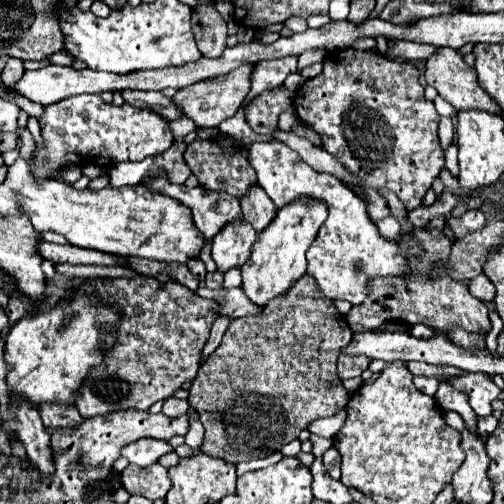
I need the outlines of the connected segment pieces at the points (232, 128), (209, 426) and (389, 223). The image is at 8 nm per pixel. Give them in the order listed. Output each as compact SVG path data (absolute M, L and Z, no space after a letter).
M240 108L232 118L228 118L226 122L220 122L220 126L218 126L218 130L222 132L222 134L228 134L228 136L232 136L238 144L252 144L252 142L256 141L270 141L272 137L266 135L259 135L248 126L248 122L244 120L244 108Z
M308 274L294 284L284 300L274 300L258 316L232 320L222 344L200 366L188 396L190 406L200 414L200 422L206 430L200 452L212 458L222 458L230 464L264 458L296 440L312 420L334 416L352 396L352 392L344 388L336 370L340 348L348 342L350 328L344 316L336 310L334 302L320 292L316 280Z
M390 216L390 218L382 218L382 220L378 220L378 230L380 230L382 236L398 238L398 234L400 234L398 228L400 228L400 226L396 224L396 220L392 220L392 216Z

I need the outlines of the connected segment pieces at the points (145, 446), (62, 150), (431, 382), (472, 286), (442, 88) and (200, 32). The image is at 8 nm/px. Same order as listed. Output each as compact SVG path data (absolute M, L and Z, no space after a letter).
M140 438L128 446L124 446L122 456L128 458L136 466L152 466L158 462L160 456L174 452L174 448L166 440L156 440L156 438Z
M70 96L56 104L44 108L44 114L38 118L40 132L42 132L42 146L36 144L34 148L34 162L30 164L30 172L38 180L58 178L58 172L70 164L118 164L118 162L142 162L148 156L156 156L166 152L174 138L170 130L170 122L160 114L148 108L132 108L130 104L114 106L106 104L100 96Z
M416 376L416 378L414 378L414 386L416 386L420 392L428 394L428 396L434 396L436 390L438 390L438 382L436 382L434 378L424 378L424 376Z
M484 274L472 278L468 282L468 290L474 298L478 298L482 302L492 302L494 300L494 284Z
M440 48L438 54L434 54L432 58L426 60L426 82L430 86L434 86L438 90L438 94L448 100L458 112L464 110L486 110L492 112L496 116L502 116L500 106L490 98L490 94L478 84L478 76L476 70L470 68L464 60L462 54L458 50L450 50L450 48Z
M202 6L192 12L192 32L202 56L218 58L224 52L228 38L226 30L226 22L214 8Z

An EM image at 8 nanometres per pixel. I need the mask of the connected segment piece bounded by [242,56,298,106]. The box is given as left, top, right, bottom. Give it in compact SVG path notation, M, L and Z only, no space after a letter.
M284 56L284 58L276 58L276 60L264 60L260 64L254 66L252 72L252 88L248 92L248 98L245 98L243 106L249 104L252 98L256 98L262 90L266 88L276 88L284 82L284 78L292 72L296 72L296 56Z

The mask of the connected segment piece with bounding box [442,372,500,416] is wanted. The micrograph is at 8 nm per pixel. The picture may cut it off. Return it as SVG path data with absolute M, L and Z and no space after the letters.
M466 372L460 378L442 378L450 384L454 384L456 388L460 386L468 396L470 396L470 406L478 416L488 416L492 414L492 406L490 402L494 398L498 398L500 388L494 384L492 378L488 378L488 374L482 372Z

